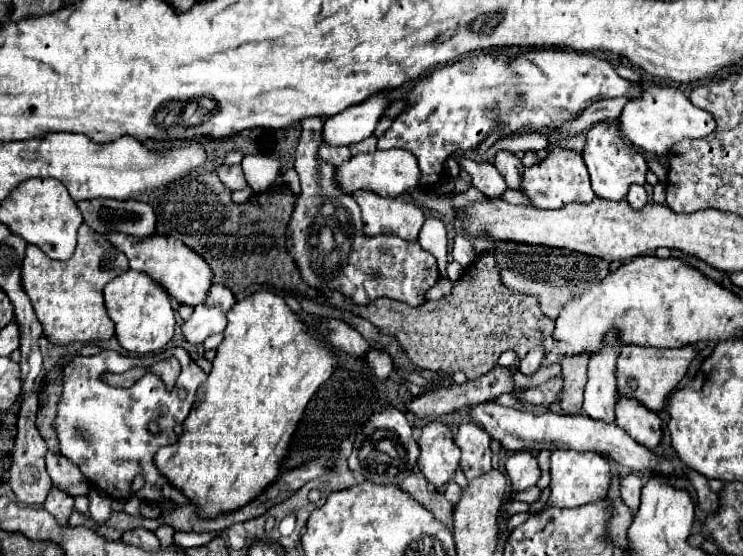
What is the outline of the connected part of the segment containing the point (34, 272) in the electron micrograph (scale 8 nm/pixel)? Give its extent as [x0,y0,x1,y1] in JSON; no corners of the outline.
[23,224,129,344]

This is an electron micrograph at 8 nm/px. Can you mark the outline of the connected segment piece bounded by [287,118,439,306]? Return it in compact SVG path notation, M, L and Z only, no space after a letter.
M319 118L303 120L301 126L303 130L301 130L301 138L295 152L295 170L301 180L301 194L297 198L293 216L287 226L287 236L289 236L287 248L289 248L289 254L293 256L293 262L303 282L319 292L333 292L333 290L341 292L355 306L367 306L379 296L387 296L387 298L405 302L409 306L423 306L427 302L425 292L439 280L437 260L429 252L425 252L419 246L419 242L401 240L399 236L391 236L391 234L367 236L363 232L363 220L361 220L361 210L357 202L353 200L353 196L347 196L337 184L337 178L335 178L337 168L329 164L327 160L321 160L317 154L313 154L319 150L319 144L323 142L321 120Z

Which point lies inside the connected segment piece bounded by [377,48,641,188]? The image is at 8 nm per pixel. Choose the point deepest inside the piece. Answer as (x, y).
(455, 107)

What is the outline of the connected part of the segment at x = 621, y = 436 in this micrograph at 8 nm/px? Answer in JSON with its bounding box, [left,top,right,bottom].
[469,402,675,476]

